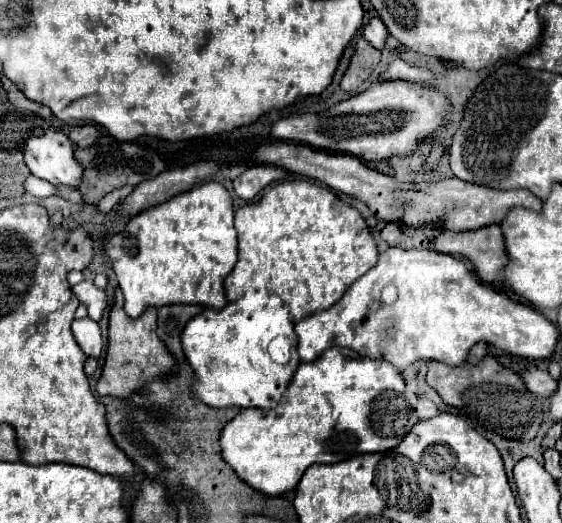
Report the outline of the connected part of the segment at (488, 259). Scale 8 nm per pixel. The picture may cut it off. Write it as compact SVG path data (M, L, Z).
M496 223L472 231L436 227L434 249L438 253L462 255L470 259L484 281L500 285L500 269L506 265L506 253L502 245L502 231Z

